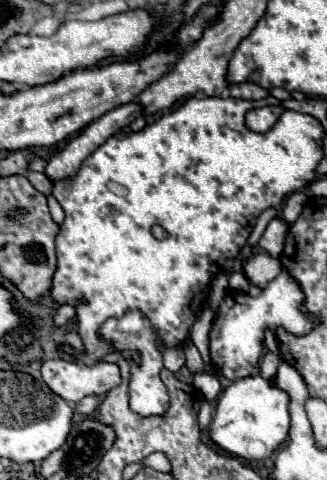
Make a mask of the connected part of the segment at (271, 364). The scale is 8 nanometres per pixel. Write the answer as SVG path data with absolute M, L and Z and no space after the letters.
M268 352L268 354L262 358L262 362L260 362L260 374L262 374L266 380L274 380L278 366L280 366L280 358L278 358L276 354Z

